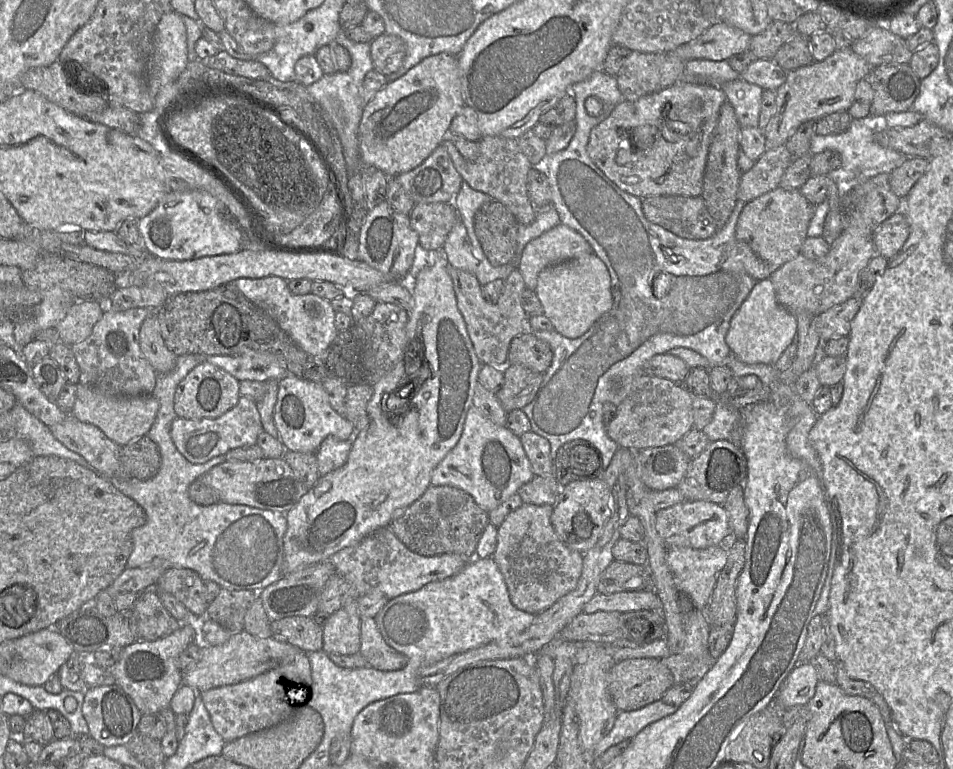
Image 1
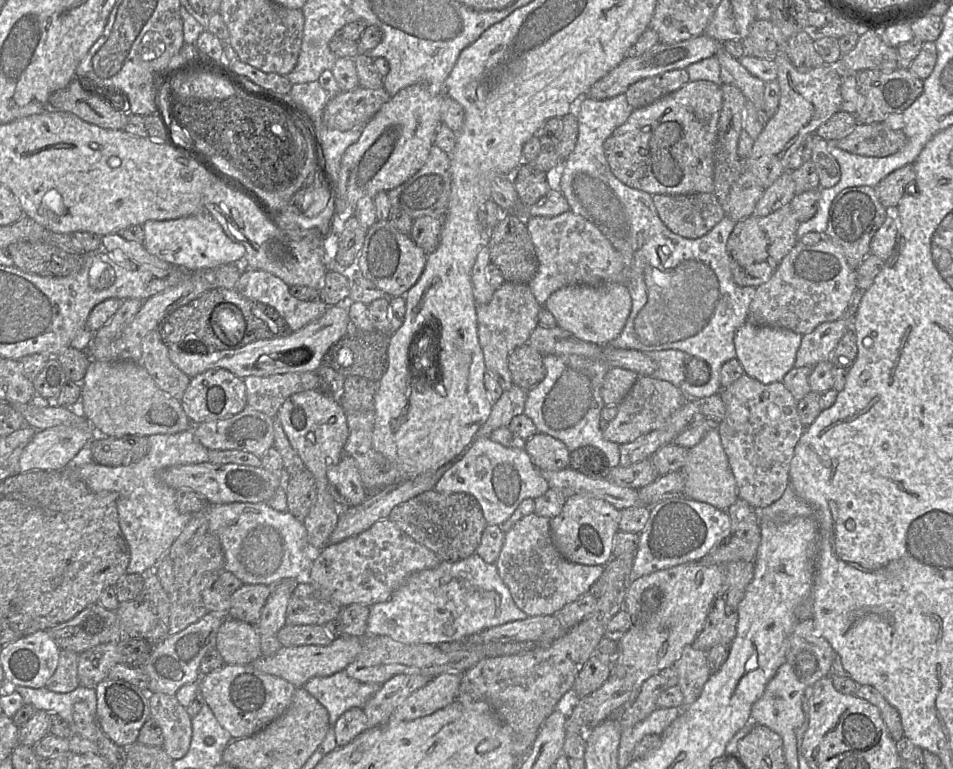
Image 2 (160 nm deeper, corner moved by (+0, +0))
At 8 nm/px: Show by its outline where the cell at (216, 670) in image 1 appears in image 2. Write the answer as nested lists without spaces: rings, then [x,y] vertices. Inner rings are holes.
[[[341,636],[334,639],[334,641],[327,646],[282,646],[275,654],[269,656],[261,655],[248,665],[251,665],[262,673],[281,677],[298,688],[303,687],[311,678],[330,676],[337,672],[344,671],[345,668],[355,660],[360,651],[360,637]]]

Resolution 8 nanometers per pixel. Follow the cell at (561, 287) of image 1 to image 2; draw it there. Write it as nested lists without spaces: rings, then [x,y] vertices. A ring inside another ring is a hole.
[[[622,283],[571,285],[552,293],[544,306],[553,314],[559,327],[577,338],[598,345],[608,345],[622,332],[631,312],[632,298]]]

